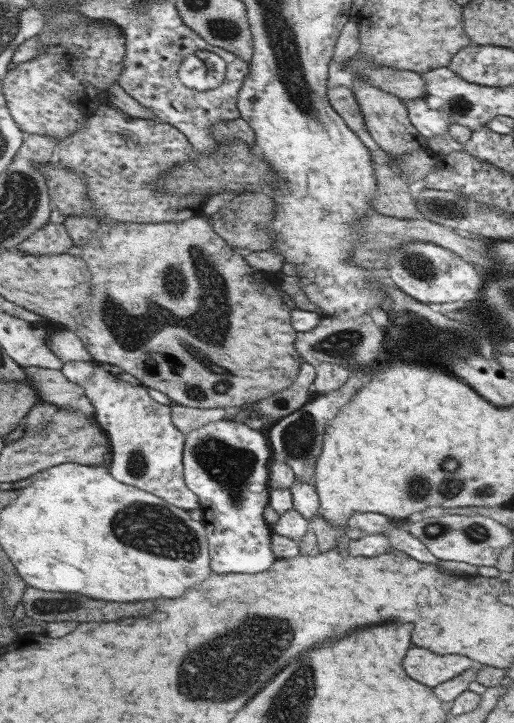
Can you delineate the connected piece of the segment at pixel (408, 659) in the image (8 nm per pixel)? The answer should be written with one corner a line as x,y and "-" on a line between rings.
409,648
403,662
405,674
415,682
425,684
427,688
433,688
473,666
475,662
467,656
439,656
425,648

